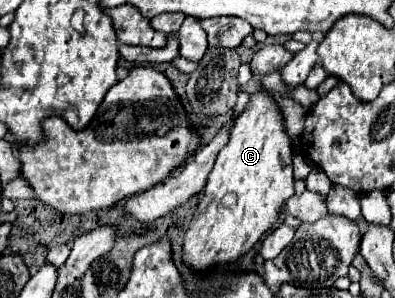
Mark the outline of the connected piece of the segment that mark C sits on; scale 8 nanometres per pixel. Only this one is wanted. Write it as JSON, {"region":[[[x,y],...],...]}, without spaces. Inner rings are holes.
{"region":[[[259,90],[249,96],[249,104],[237,116],[229,132],[229,142],[219,152],[215,166],[203,188],[203,200],[197,206],[197,212],[185,232],[183,242],[183,260],[195,270],[207,270],[219,262],[233,262],[271,228],[277,220],[277,214],[283,202],[293,196],[293,166],[291,166],[291,136],[283,120],[279,102],[269,94],[269,90]]]}

